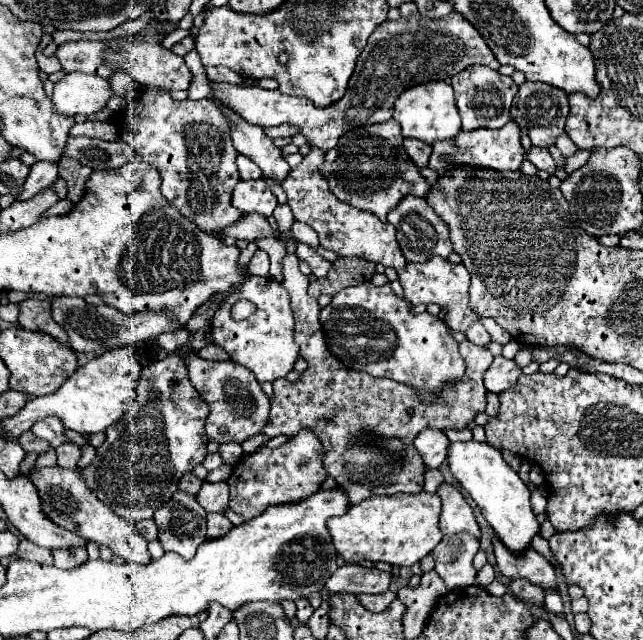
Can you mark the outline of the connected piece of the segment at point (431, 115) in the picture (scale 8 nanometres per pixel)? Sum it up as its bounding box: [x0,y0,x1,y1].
[394,82,460,144]

